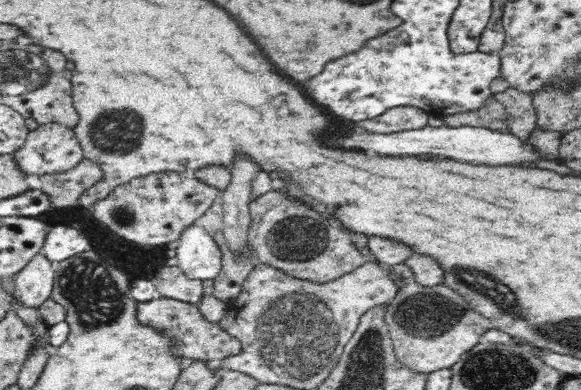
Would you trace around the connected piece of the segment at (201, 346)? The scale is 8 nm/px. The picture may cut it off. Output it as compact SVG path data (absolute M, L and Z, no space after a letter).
M159 298L148 302L137 302L138 320L145 325L156 327L164 331L166 335L172 335L176 339L176 351L180 357L187 359L204 359L210 363L218 362L231 355L239 355L242 350L242 341L229 334L219 326L219 322L211 323L199 311L196 304L189 304L169 298Z

